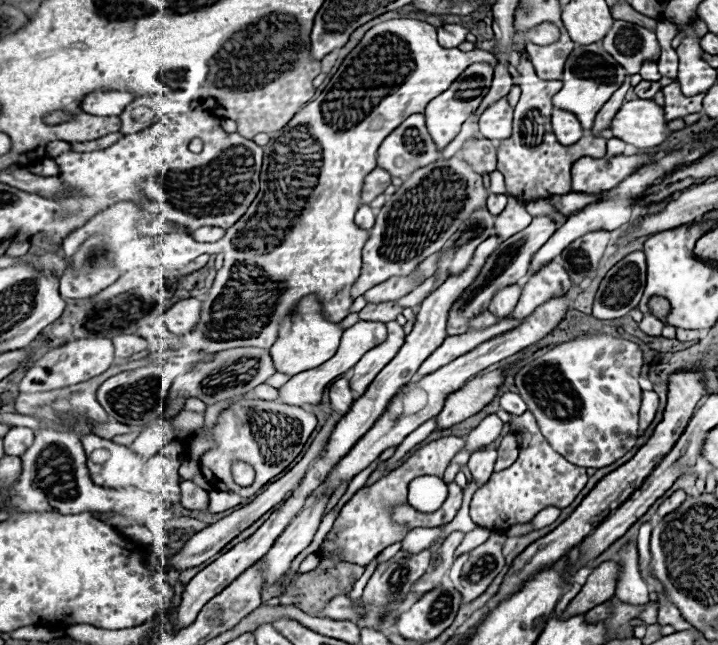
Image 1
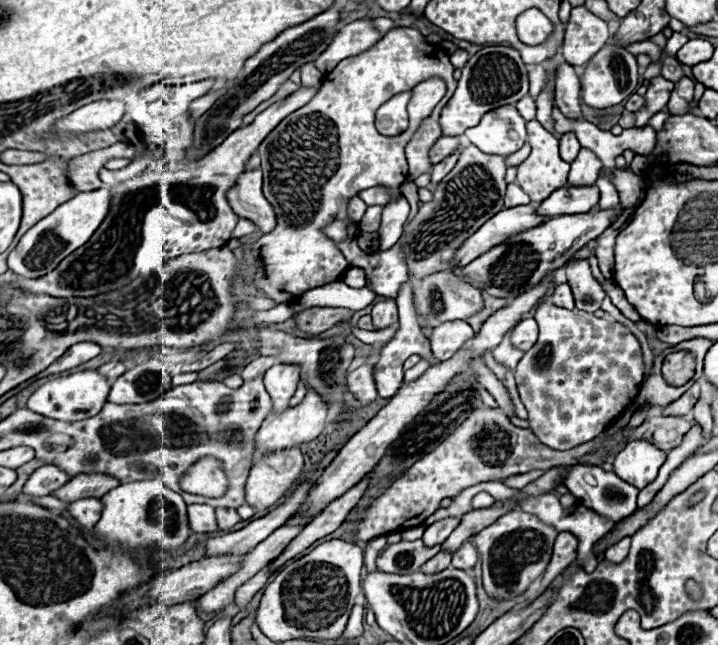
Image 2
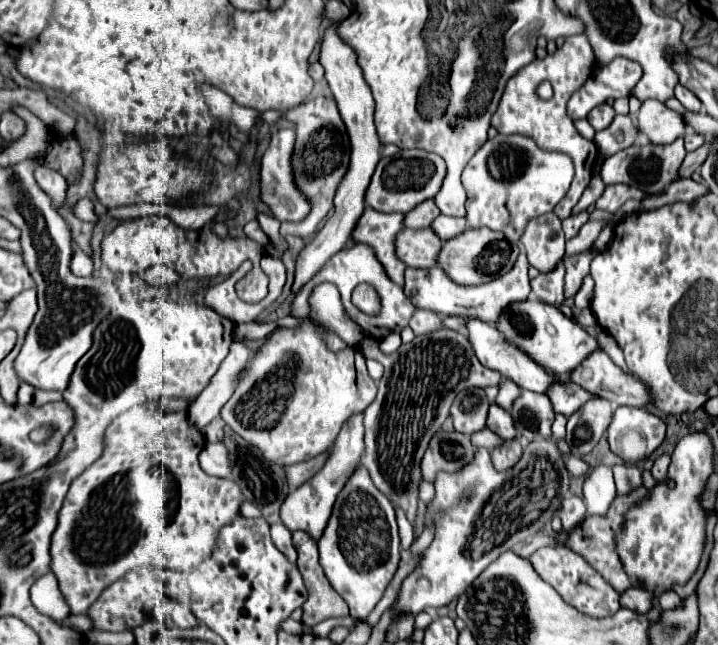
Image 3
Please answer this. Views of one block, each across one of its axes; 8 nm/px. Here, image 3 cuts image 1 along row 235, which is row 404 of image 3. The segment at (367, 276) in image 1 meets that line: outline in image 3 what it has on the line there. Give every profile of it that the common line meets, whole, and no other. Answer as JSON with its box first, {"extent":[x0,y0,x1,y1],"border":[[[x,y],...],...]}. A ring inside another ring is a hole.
{"extent":[358,328,502,524],"border":[[[448,328],[416,336],[390,356],[380,352],[376,340],[362,342],[358,348],[366,358],[378,360],[384,366],[378,396],[364,410],[366,454],[362,456],[362,466],[368,470],[374,486],[386,494],[394,508],[402,508],[410,524],[414,524],[418,510],[418,488],[422,482],[422,454],[430,444],[430,436],[434,436],[450,416],[450,406],[456,398],[454,390],[458,394],[470,388],[498,386],[502,376],[496,370],[482,366],[478,358],[474,358],[474,350],[466,334]]]}

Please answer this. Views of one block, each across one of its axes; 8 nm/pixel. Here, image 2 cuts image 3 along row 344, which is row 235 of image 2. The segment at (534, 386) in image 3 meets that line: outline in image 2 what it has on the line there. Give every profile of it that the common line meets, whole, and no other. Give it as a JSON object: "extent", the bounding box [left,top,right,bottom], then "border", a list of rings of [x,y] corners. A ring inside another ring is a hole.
{"extent":[452,204,548,266],"border":[[[532,204],[502,210],[460,246],[452,264],[466,266],[474,258],[478,258],[478,254],[484,254],[486,250],[490,250],[490,246],[498,246],[498,242],[504,242],[506,238],[510,238],[510,234],[520,234],[522,230],[540,226],[546,220],[548,216],[536,214],[536,206]]]}

